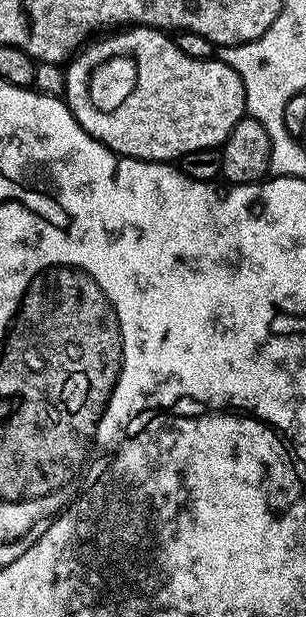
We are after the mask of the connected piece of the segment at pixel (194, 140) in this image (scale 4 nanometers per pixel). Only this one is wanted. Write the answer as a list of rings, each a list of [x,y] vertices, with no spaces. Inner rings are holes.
[[[128,27],[104,36],[108,35],[101,41],[89,40],[67,62],[64,74],[63,100],[76,122],[95,141],[101,141],[119,156],[161,163],[175,162],[190,151],[223,146],[230,131],[246,115],[242,79],[225,61],[199,61],[182,55],[167,32],[151,27]]]

